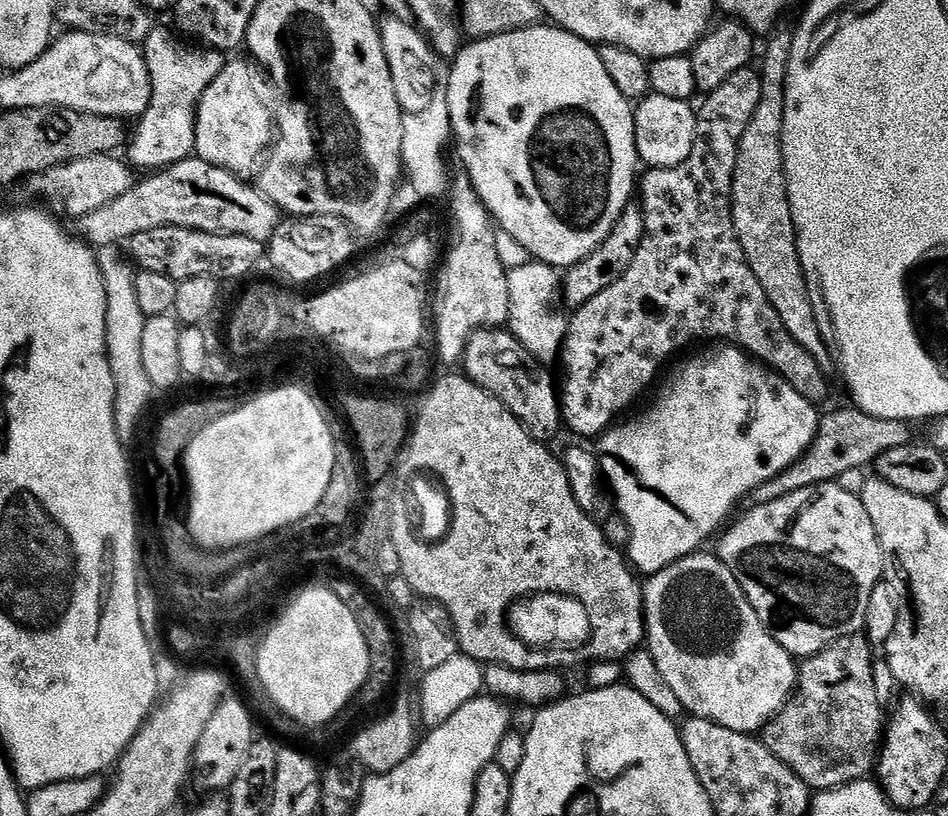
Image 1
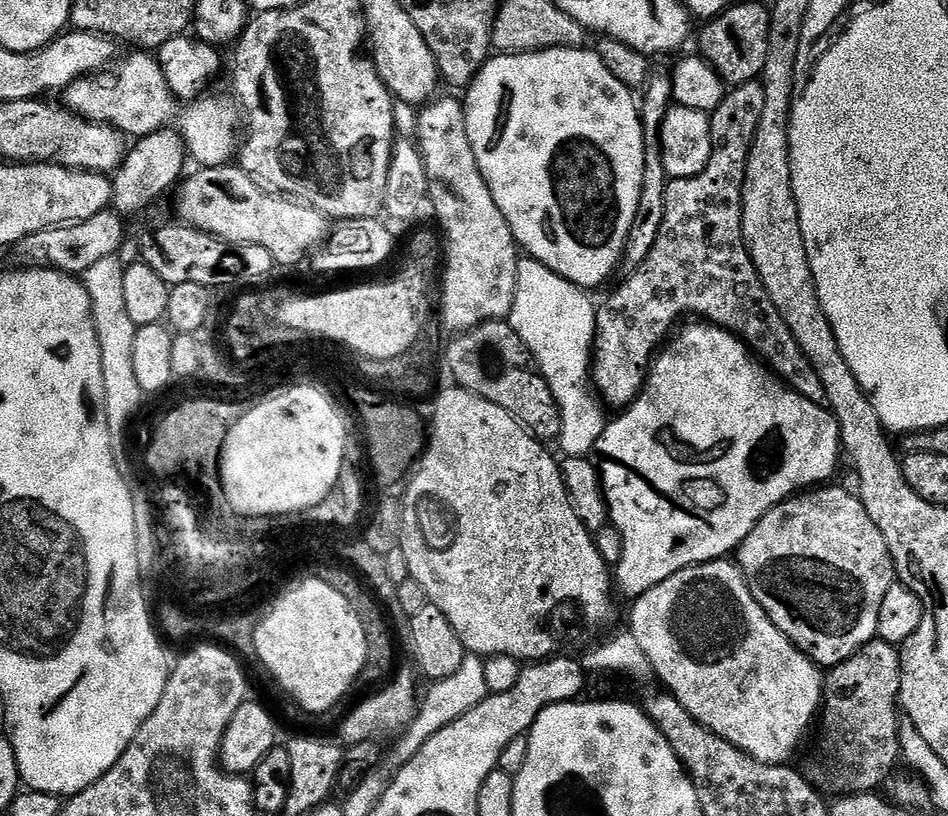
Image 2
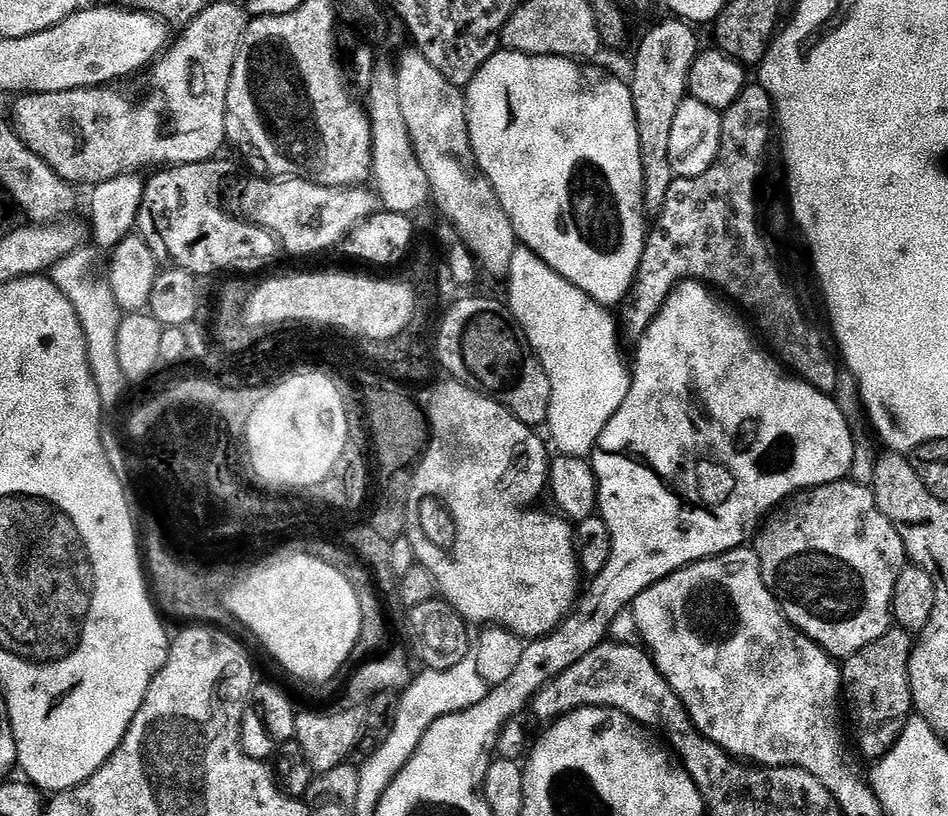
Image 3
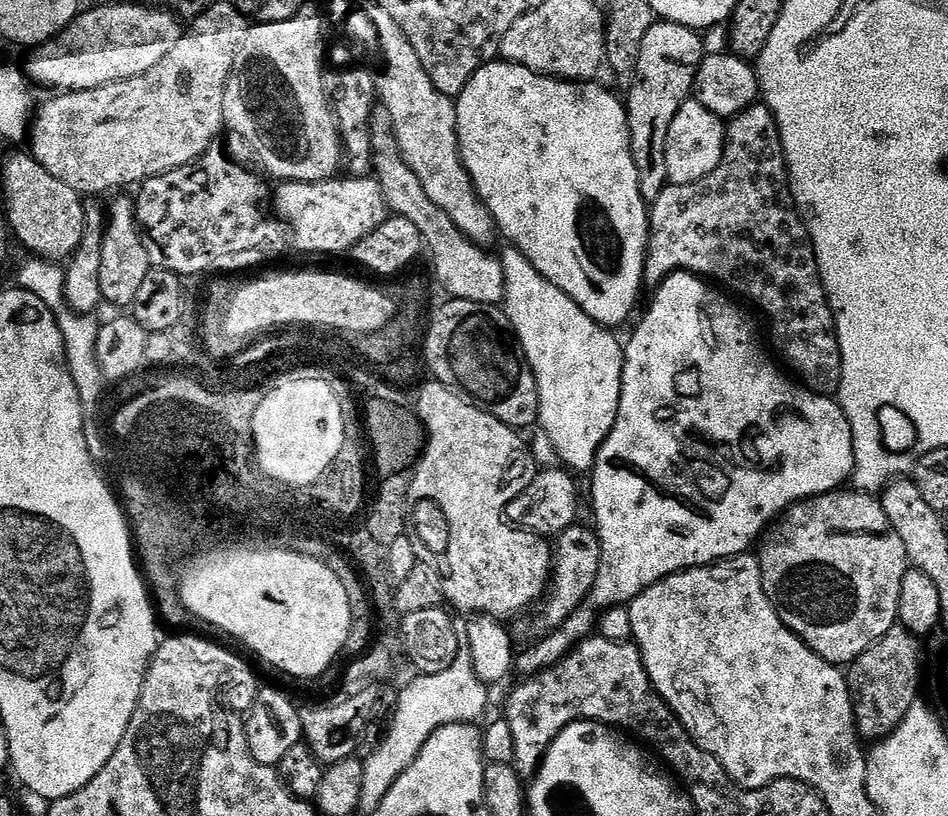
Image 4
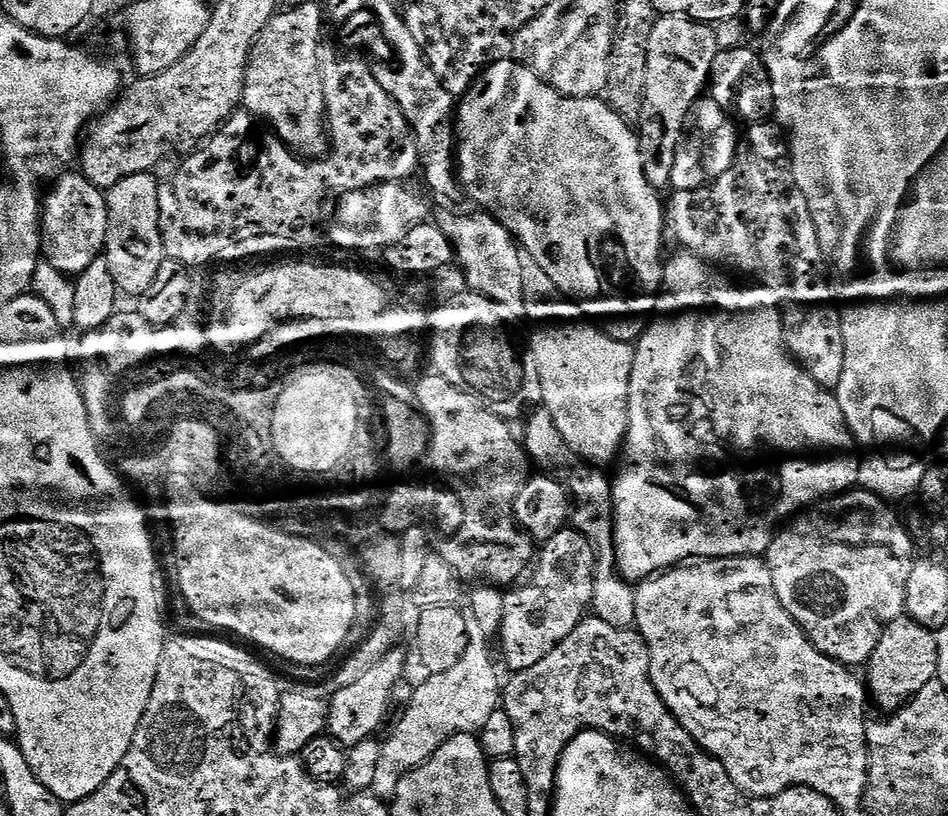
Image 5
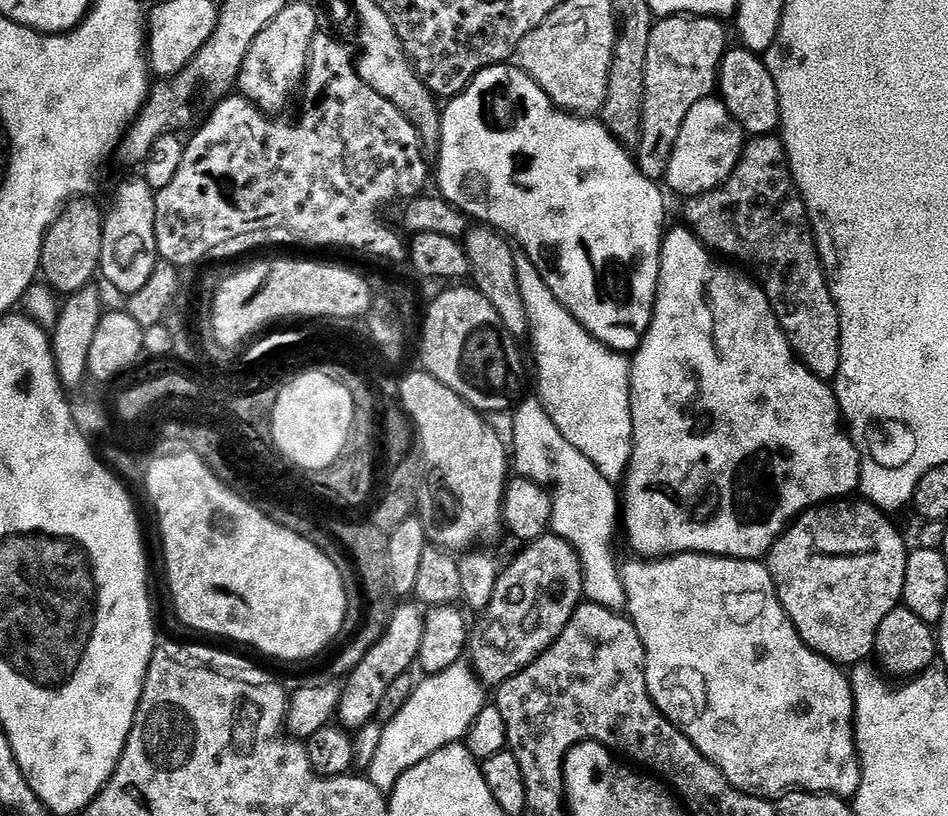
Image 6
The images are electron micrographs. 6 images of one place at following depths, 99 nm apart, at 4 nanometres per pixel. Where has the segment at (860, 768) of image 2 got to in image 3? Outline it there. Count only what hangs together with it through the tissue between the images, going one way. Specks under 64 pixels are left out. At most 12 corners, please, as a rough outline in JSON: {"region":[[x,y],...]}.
{"region":[[895,626],[842,664],[842,704],[868,762],[914,715],[914,640]]}

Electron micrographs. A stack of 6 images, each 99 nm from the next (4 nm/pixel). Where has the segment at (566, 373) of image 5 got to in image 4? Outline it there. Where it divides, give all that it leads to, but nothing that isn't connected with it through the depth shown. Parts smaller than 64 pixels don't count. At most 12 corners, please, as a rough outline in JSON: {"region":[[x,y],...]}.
{"region":[[519,248],[502,307],[559,459],[591,471],[622,344]]}

